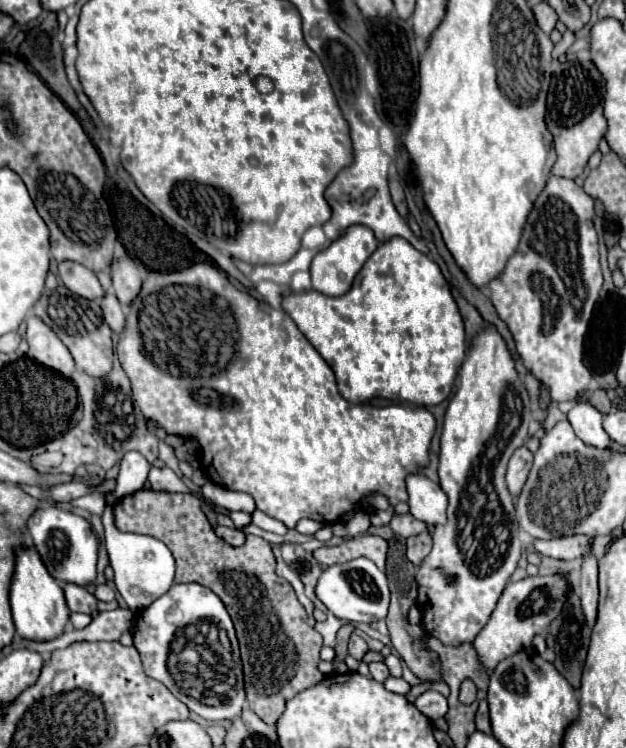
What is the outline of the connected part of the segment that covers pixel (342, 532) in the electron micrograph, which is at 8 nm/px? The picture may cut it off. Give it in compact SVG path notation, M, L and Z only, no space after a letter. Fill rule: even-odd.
M361 511L361 513L357 513L353 519L349 519L345 523L335 523L333 525L333 535L343 537L343 539L353 539L357 535L365 535L369 531L369 527L371 527L371 521L369 521L367 513Z

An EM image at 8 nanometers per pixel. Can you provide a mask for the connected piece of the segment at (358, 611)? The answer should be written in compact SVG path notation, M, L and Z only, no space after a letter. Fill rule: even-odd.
M365 557L353 559L343 565L327 567L319 577L315 593L333 615L351 623L373 623L385 619L389 609L389 599L391 599L385 571L381 571L371 559Z

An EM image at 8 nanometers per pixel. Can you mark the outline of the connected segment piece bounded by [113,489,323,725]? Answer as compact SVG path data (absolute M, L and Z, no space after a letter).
M137 491L119 499L113 511L119 531L151 535L169 547L177 561L175 583L201 583L225 603L241 645L247 703L265 723L275 725L291 697L323 679L317 669L323 639L307 625L305 607L297 601L293 587L277 577L267 541L247 535L245 545L227 545L215 535L201 511L201 499L193 493Z

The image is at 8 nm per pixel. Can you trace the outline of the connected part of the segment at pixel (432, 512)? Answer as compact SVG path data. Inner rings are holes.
M425 475L407 477L411 515L427 525L441 525L447 519L447 495Z

